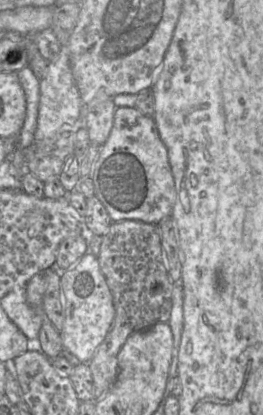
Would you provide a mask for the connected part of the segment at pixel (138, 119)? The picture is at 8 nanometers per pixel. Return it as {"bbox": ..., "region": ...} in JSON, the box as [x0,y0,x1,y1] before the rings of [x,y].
{"bbox":[90,107,177,225],"region":[[[135,107],[116,108],[113,127],[100,147],[90,178],[95,197],[104,205],[113,222],[130,219],[158,225],[172,216],[177,191],[167,147],[154,117],[144,115]]]}

